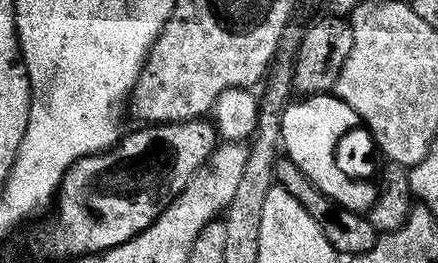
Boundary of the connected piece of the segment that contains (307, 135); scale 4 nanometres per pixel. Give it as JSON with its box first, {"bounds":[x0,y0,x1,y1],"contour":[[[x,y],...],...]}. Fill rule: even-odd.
{"bounds":[281,93,379,212],"contour":[[[333,93],[325,95],[308,95],[290,101],[284,109],[282,121],[281,146],[285,158],[293,161],[312,180],[328,198],[353,211],[369,212],[370,207],[378,200],[379,184],[365,179],[369,169],[369,142],[357,143],[356,140],[342,139],[349,131],[360,127],[360,120],[345,101]],[[346,170],[350,170],[349,175]]]}

